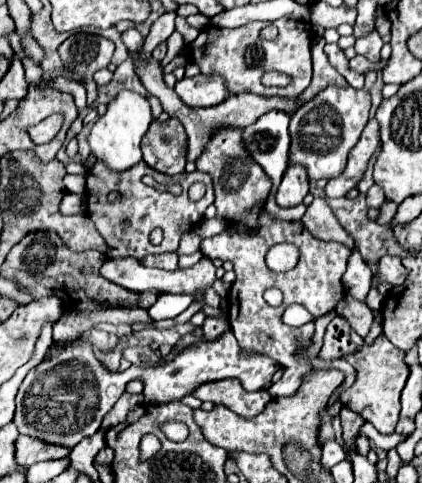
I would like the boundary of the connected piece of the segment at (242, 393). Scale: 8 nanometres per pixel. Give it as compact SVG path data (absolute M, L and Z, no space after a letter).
M226 378L222 382L206 382L206 386L198 386L194 396L200 400L210 400L214 404L224 404L226 408L244 418L258 416L266 408L268 400L272 400L266 390L246 392L236 378Z

